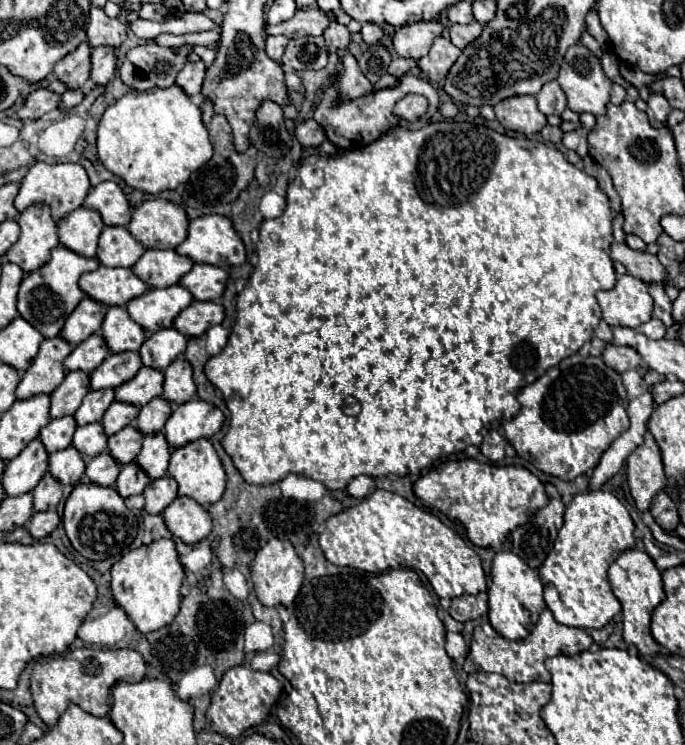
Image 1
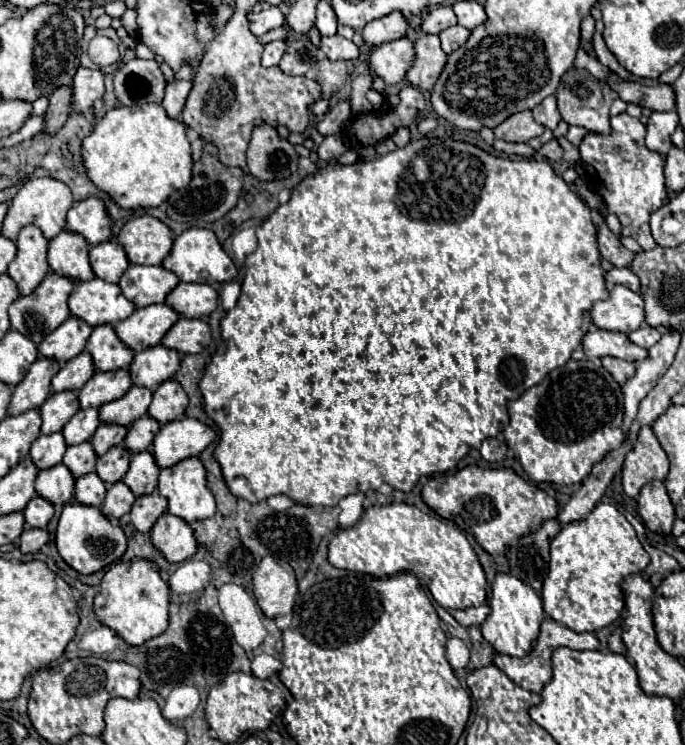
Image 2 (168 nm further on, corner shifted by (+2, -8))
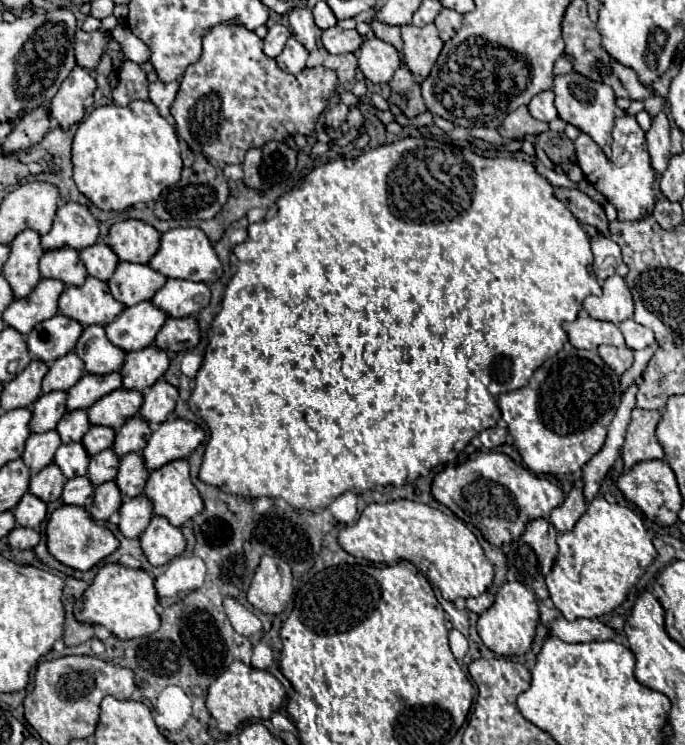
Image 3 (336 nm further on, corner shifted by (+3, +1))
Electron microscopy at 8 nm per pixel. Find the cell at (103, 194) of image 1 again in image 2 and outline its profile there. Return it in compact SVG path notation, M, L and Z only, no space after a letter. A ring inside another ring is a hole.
M89 197L73 205L67 213L65 229L73 229L81 233L91 245L103 243L111 237L111 217L101 199Z

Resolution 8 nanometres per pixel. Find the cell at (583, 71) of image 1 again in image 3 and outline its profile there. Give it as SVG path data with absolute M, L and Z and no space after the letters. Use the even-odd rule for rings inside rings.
M576 72L564 74L564 76L556 76L554 78L554 88L552 92L556 94L556 110L558 116L576 126L578 130L582 130L584 134L588 134L604 152L610 152L610 144L612 144L612 128L614 128L614 118L618 114L616 108L616 96L612 92L612 88L608 88L606 84L588 80Z

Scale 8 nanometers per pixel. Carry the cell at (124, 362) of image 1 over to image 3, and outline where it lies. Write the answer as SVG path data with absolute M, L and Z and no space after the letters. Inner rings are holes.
M112 372L108 376L94 376L94 374L84 374L70 390L68 390L68 400L66 400L66 410L88 410L96 400L102 396L110 394L112 390L120 388L120 374Z

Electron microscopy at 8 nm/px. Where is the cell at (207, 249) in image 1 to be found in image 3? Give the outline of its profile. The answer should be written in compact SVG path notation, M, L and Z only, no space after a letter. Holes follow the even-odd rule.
M174 228L162 234L160 248L148 262L148 266L166 278L180 278L192 282L216 282L222 276L222 264L210 246L206 234L200 228Z

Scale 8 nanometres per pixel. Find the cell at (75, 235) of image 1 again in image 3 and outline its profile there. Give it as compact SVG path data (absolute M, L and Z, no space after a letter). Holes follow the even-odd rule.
M62 248L62 250L50 250L44 252L40 258L40 274L42 278L54 278L64 282L66 286L84 284L86 280L86 268L78 258L78 250L74 248Z

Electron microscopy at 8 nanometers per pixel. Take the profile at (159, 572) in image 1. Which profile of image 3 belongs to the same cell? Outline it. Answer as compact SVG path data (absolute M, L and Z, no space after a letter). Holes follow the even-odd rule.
M106 564L98 570L94 582L82 594L80 606L76 608L74 616L78 622L104 626L118 640L130 640L158 630L160 616L156 612L156 604L158 594L154 588L154 580L144 570L134 570L120 564Z

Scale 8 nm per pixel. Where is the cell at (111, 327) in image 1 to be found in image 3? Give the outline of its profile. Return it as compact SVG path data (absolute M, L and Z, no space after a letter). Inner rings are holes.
M84 328L74 350L84 362L84 368L90 374L98 374L98 376L118 372L126 356L106 338L104 328Z

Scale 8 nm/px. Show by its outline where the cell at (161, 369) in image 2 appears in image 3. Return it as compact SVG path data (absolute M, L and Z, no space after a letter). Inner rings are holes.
M148 346L138 352L128 352L124 366L120 370L122 388L124 390L146 390L154 382L158 382L168 370L170 360L164 350L156 346Z

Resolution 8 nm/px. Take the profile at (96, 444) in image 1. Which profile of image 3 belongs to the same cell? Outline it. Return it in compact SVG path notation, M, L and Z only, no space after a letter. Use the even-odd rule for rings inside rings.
M80 442L76 444L62 444L54 454L54 464L62 470L64 478L84 476L88 470L88 454Z

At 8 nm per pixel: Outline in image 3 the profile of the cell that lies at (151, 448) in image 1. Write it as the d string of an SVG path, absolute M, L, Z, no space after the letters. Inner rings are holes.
M132 452L120 460L116 484L124 496L128 496L128 498L140 496L146 480L148 480L148 470L138 452Z

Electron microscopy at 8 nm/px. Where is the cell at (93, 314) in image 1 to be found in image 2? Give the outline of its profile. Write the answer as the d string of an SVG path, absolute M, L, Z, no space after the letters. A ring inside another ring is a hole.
M69 317L39 343L39 355L65 363L85 349L91 331L93 327L79 317Z

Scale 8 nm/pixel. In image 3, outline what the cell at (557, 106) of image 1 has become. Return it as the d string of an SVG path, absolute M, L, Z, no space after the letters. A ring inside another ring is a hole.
M544 90L540 94L536 94L530 104L528 104L528 110L530 114L536 118L536 120L542 120L542 122L552 122L558 118L558 112L556 112L556 106L554 106L554 92L552 90Z

